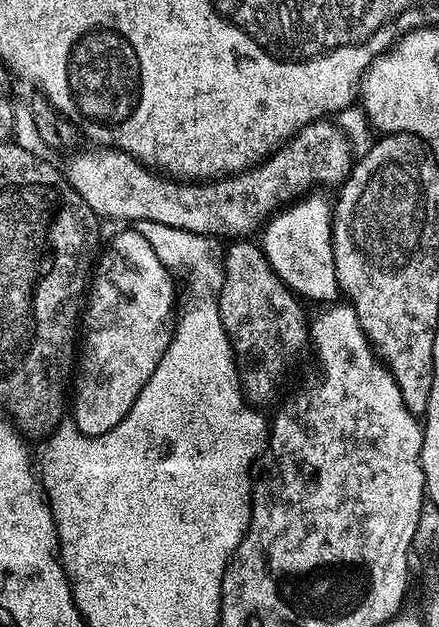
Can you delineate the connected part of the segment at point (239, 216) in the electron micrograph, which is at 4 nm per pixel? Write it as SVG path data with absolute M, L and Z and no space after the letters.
M323 119L305 125L297 135L279 145L254 168L217 179L202 179L197 183L191 183L186 179L175 179L142 164L130 153L121 153L118 149L109 147L90 147L94 149L82 149L79 153L72 154L70 162L64 165L64 176L80 195L80 199L84 199L88 207L92 207L92 211L99 219L111 217L114 221L126 221L122 223L139 221L164 223L164 227L176 227L189 233L199 233L201 237L207 239L213 237L242 239L250 235L254 228L257 230L279 209L309 194L314 184L338 187L350 176L352 168L350 145L346 142L345 135L332 122L333 120Z

